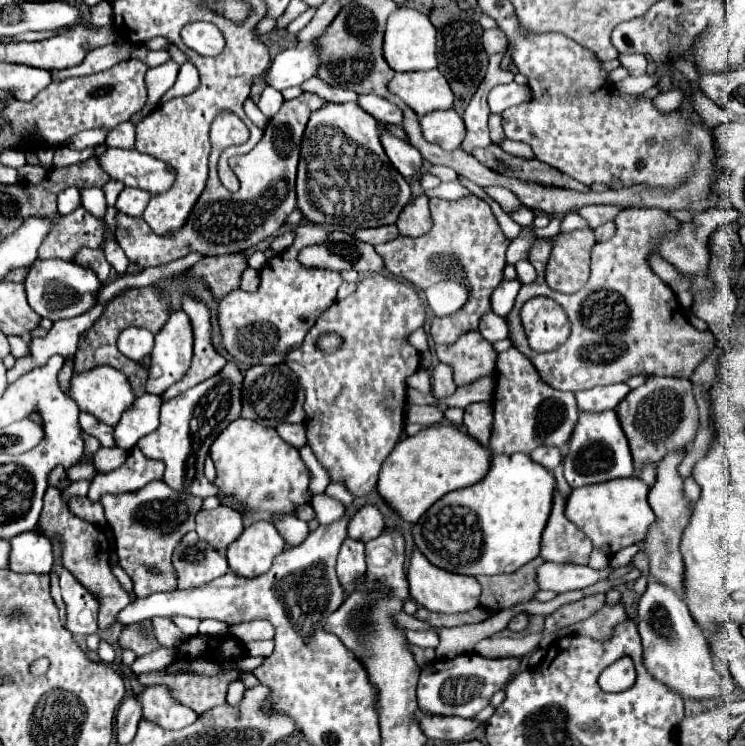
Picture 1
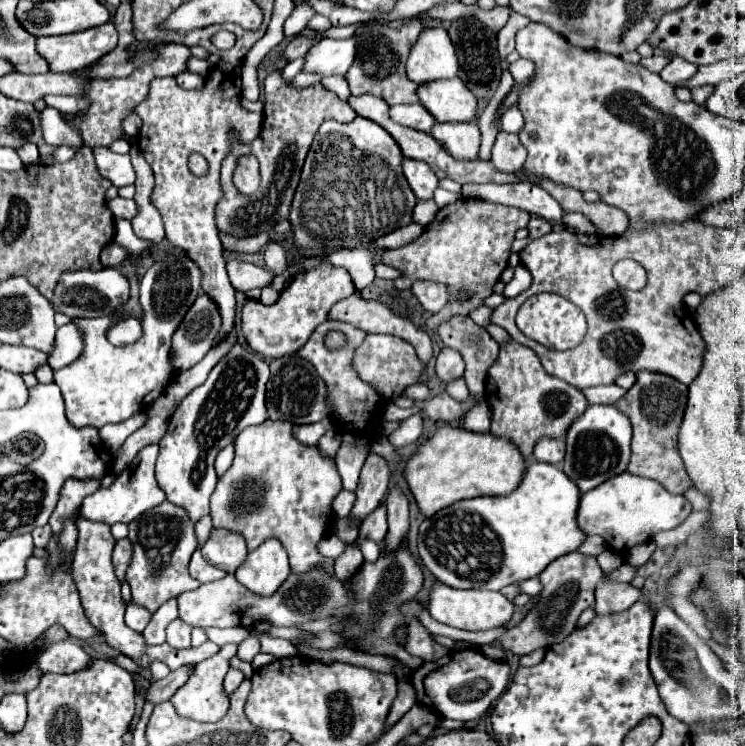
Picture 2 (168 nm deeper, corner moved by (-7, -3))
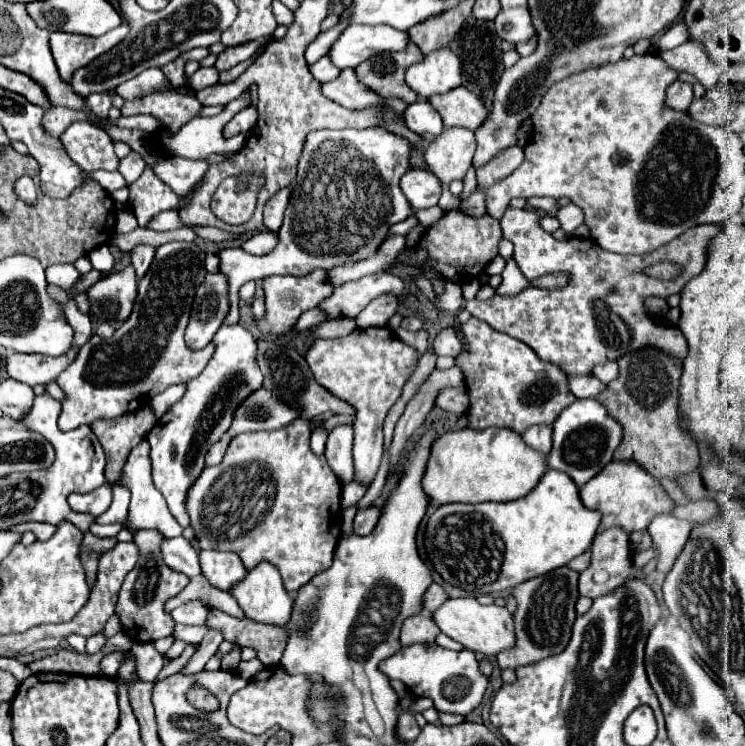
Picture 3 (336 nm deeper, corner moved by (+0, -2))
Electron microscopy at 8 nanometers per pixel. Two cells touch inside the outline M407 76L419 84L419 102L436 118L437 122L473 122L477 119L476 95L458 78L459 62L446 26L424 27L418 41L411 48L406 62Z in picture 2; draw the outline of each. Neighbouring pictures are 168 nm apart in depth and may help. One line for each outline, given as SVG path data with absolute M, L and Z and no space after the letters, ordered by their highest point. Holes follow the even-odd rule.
M446 26L422 29L418 41L411 48L406 71L408 78L419 85L457 78L458 56Z
M460 78L442 79L419 85L419 102L437 122L473 122L477 119L476 95Z

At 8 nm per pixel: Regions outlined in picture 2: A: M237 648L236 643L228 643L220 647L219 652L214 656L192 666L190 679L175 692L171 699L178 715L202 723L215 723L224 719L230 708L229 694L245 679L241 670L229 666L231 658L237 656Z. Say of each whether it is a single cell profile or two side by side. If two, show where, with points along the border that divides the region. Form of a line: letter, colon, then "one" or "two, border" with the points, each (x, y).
A: two, border (230, 667), (224, 674), (222, 682), (224, 690), (228, 695)

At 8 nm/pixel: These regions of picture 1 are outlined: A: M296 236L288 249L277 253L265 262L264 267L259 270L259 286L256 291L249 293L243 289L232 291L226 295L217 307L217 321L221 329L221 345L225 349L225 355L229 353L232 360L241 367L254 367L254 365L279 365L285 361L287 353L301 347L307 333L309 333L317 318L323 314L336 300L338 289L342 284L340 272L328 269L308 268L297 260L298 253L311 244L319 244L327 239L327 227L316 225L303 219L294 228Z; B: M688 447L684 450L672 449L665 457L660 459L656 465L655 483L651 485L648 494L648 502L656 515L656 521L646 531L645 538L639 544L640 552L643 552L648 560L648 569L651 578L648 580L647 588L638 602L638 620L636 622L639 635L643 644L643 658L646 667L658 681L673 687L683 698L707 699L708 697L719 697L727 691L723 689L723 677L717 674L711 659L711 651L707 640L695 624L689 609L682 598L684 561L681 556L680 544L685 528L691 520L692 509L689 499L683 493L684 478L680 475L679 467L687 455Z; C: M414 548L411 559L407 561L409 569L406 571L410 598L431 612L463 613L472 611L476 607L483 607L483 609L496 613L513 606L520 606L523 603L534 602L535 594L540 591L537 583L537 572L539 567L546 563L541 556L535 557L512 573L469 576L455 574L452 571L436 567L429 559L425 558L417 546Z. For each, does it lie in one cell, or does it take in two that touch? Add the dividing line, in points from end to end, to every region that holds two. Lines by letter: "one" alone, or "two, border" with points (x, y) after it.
A: one
B: two, border (648, 581), (658, 580), (668, 584), (680, 595)
C: two, border (476, 576), (480, 587), (480, 594), (478, 596), (480, 606)

